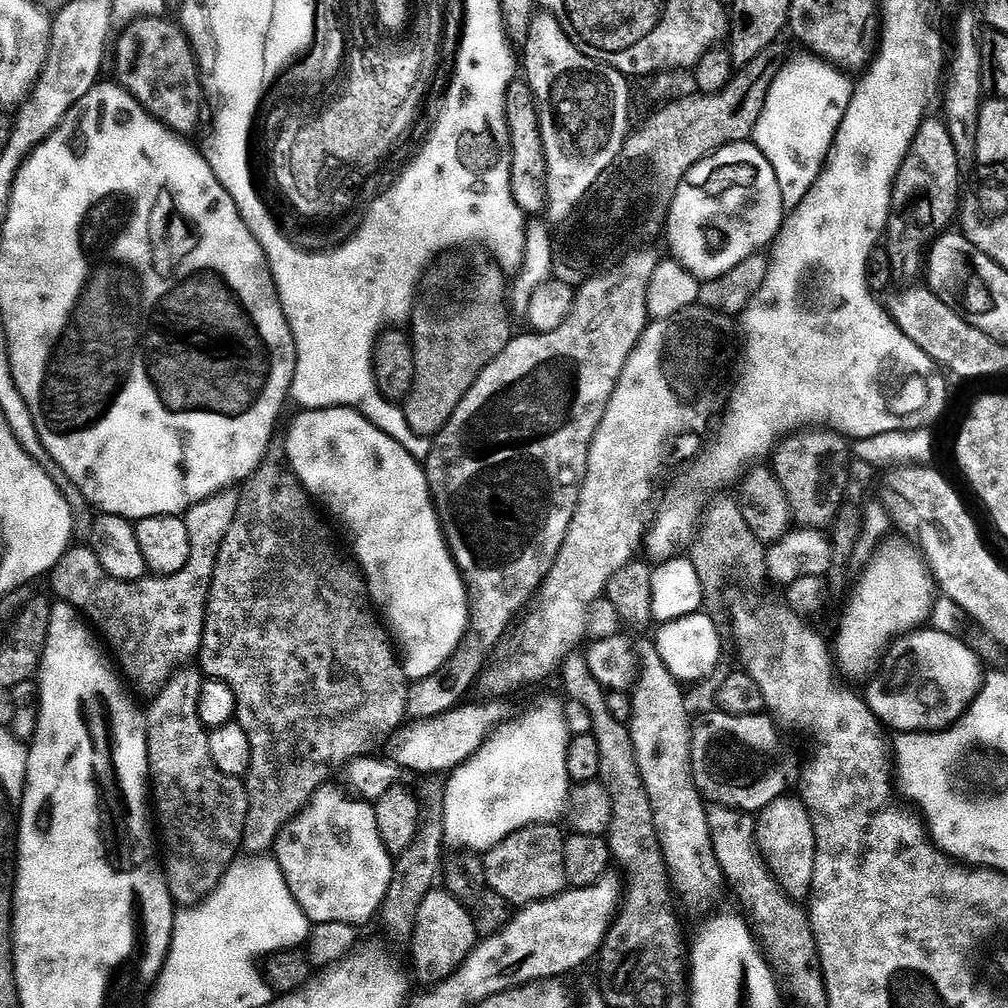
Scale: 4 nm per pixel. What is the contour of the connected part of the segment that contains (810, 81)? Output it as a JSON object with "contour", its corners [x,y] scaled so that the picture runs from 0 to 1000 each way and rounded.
{"contour":[[[802,59],[806,60],[790,60],[775,66],[748,134],[750,146],[770,170],[775,191],[786,204],[793,204],[810,184],[847,90],[846,80],[841,80],[836,70],[816,59]]]}

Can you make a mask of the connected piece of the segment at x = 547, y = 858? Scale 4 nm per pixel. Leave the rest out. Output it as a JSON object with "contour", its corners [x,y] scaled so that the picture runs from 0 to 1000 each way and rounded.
{"contour":[[[551,816],[527,817],[525,821],[514,823],[503,829],[496,837],[491,837],[488,841],[483,842],[481,849],[484,850],[480,853],[480,865],[484,868],[483,880],[494,886],[508,899],[519,899],[535,893],[545,893],[561,884],[564,880],[562,829],[561,826],[556,826],[552,820]]]}

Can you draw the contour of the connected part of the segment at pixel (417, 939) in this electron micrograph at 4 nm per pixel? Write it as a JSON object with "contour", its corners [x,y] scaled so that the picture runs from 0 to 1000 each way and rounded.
{"contour":[[[442,881],[428,882],[415,901],[414,917],[409,931],[410,938],[419,942],[417,952],[412,956],[413,962],[429,972],[428,975],[434,976],[448,968],[458,954],[464,952],[475,934],[476,924],[467,902]]]}

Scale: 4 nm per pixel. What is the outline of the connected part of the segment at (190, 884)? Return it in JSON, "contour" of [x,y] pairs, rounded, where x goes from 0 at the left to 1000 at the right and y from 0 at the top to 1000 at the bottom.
{"contour":[[[204,736],[190,740],[188,744],[183,744],[179,752],[171,748],[171,756],[167,752],[163,760],[159,760],[159,764],[149,764],[149,778],[153,783],[153,806],[157,811],[158,824],[161,826],[161,837],[162,840],[163,837],[167,840],[167,846],[162,846],[161,849],[167,871],[167,882],[180,902],[194,901],[206,889],[218,884],[222,870],[226,868],[230,858],[235,856],[237,849],[234,848],[243,840],[245,812],[249,804],[245,777],[237,770],[222,768],[213,759],[209,736]]]}

